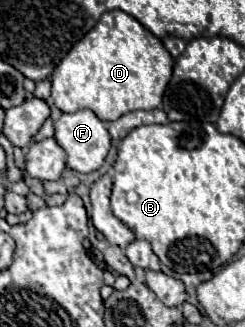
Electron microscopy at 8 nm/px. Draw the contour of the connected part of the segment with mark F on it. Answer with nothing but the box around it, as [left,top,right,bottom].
[53,109,111,173]

